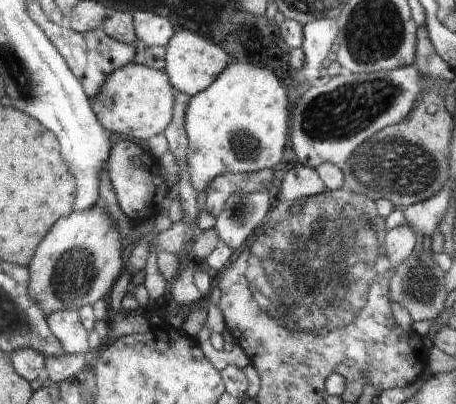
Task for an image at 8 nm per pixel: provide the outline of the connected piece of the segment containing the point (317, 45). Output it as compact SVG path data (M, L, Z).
M320 18L303 25L304 41L302 49L306 56L306 65L300 71L293 71L293 82L303 82L303 80L315 80L321 74L323 60L327 59L327 54L331 46L336 42L338 26L336 19Z

